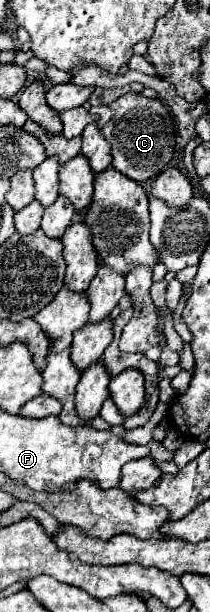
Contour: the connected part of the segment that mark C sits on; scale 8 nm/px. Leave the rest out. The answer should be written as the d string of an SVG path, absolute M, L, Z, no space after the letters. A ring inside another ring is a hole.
M127 93L109 105L113 117L101 129L111 145L113 167L129 179L143 183L159 175L175 151L175 121L161 99L149 99L141 93Z

